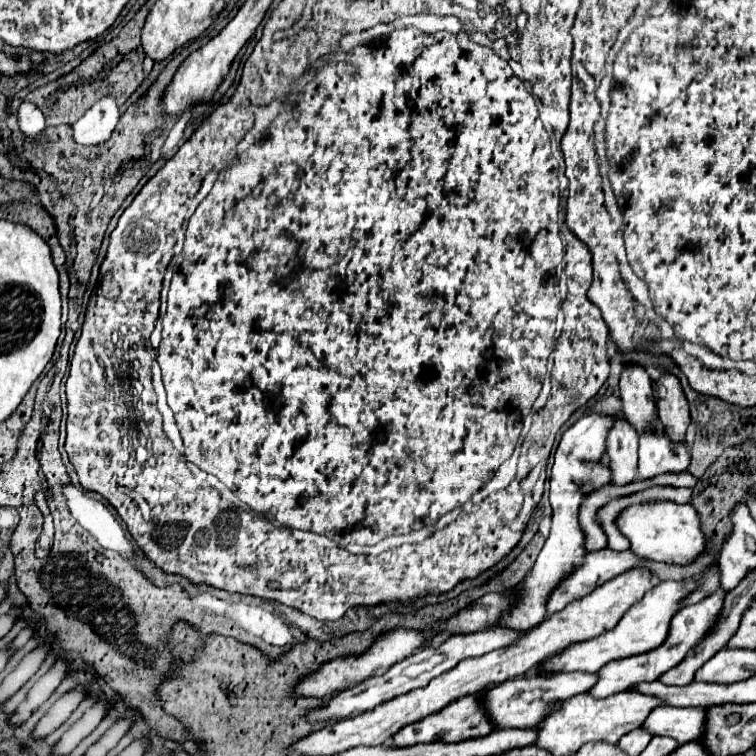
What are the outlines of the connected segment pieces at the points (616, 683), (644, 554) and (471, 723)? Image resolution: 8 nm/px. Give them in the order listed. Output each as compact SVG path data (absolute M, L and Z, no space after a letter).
M720 588L716 594L708 596L706 600L702 600L694 606L686 606L684 610L674 614L674 622L670 622L666 642L662 646L658 646L658 650L650 650L650 654L638 654L634 658L622 658L622 662L610 662L610 666L596 672L598 682L594 684L594 690L590 690L586 694L590 694L592 698L606 698L606 696L612 696L616 692L624 692L638 682L658 680L660 674L664 674L666 670L676 666L688 654L688 650L714 626L716 618L720 616L720 610L722 610L722 598L724 598L724 590Z
M652 500L642 504L632 504L624 508L616 518L618 530L630 540L630 550L640 558L652 558L662 562L688 564L704 550L704 534L700 530L700 520L690 504L676 504L670 500Z
M480 692L472 694L472 696L464 696L456 702L452 702L450 706L442 708L436 714L430 714L424 720L418 720L410 726L404 726L398 734L392 736L392 746L414 746L414 744L422 744L422 742L462 742L462 740L470 740L470 738L480 738L492 732L492 724L486 718L486 712L482 710L482 706L478 706L480 702Z

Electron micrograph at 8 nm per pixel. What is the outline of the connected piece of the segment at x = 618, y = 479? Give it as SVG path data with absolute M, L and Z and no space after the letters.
M612 416L614 422L610 426L610 434L606 438L606 454L608 454L608 462L612 468L612 484L628 484L636 478L636 464L638 464L638 432L634 430L634 426L630 426L630 422L626 422L626 418L620 416Z

